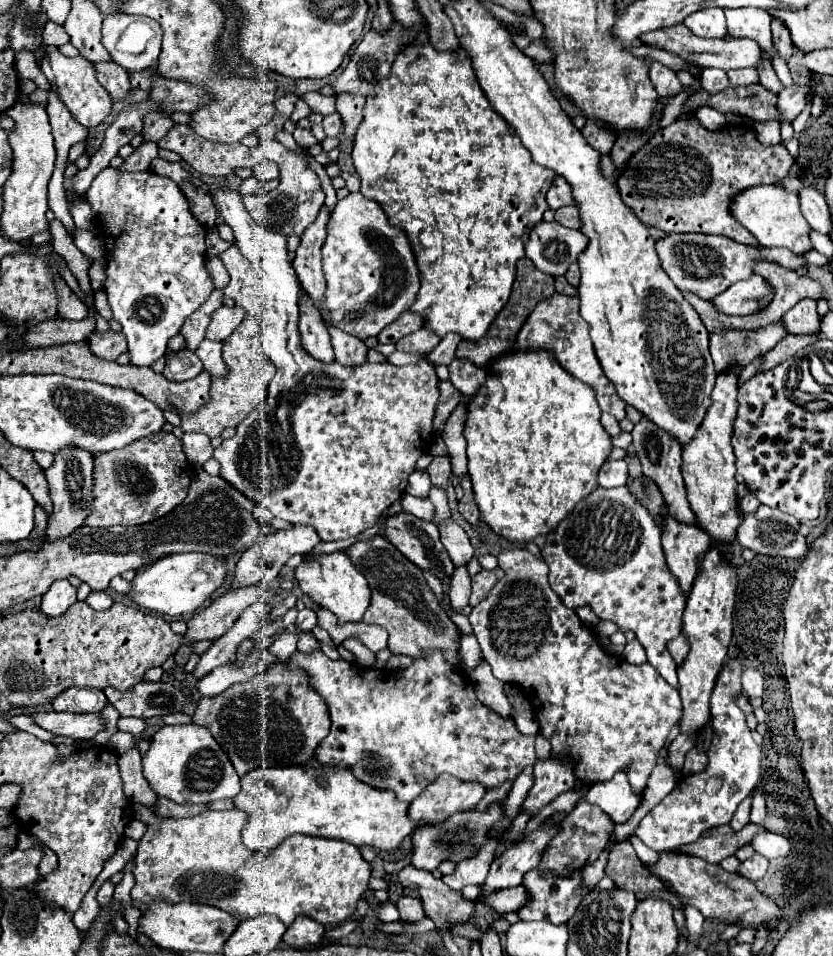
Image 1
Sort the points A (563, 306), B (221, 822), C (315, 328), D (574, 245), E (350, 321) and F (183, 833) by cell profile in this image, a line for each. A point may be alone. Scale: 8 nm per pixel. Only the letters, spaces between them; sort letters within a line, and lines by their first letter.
A
B F
C
D
E

